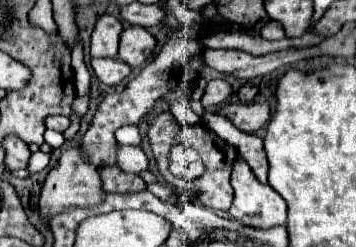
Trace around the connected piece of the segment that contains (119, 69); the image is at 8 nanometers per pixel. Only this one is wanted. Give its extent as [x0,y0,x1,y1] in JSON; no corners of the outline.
[92,59,130,85]

